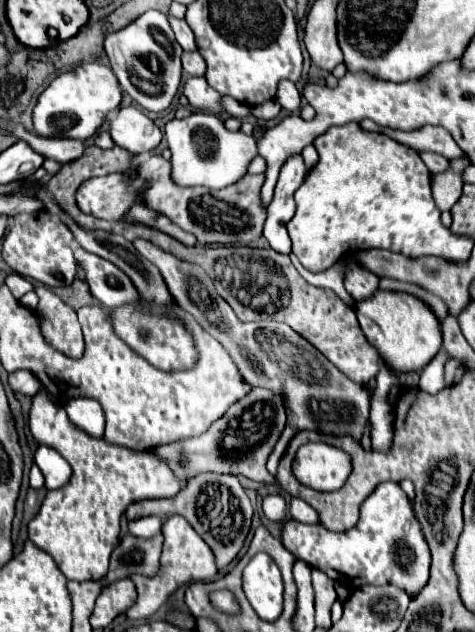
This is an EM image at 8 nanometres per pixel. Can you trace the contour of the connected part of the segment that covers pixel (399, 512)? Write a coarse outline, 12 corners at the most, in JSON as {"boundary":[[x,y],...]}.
{"boundary":[[383,482],[355,528],[285,522],[295,558],[351,590],[427,584],[407,494]]}

